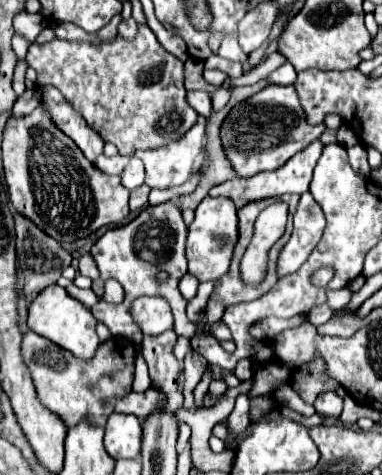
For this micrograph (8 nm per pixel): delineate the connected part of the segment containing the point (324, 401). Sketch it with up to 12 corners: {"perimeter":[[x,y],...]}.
{"perimeter":[[334,391],[316,397],[316,413],[338,418],[342,397]]}

